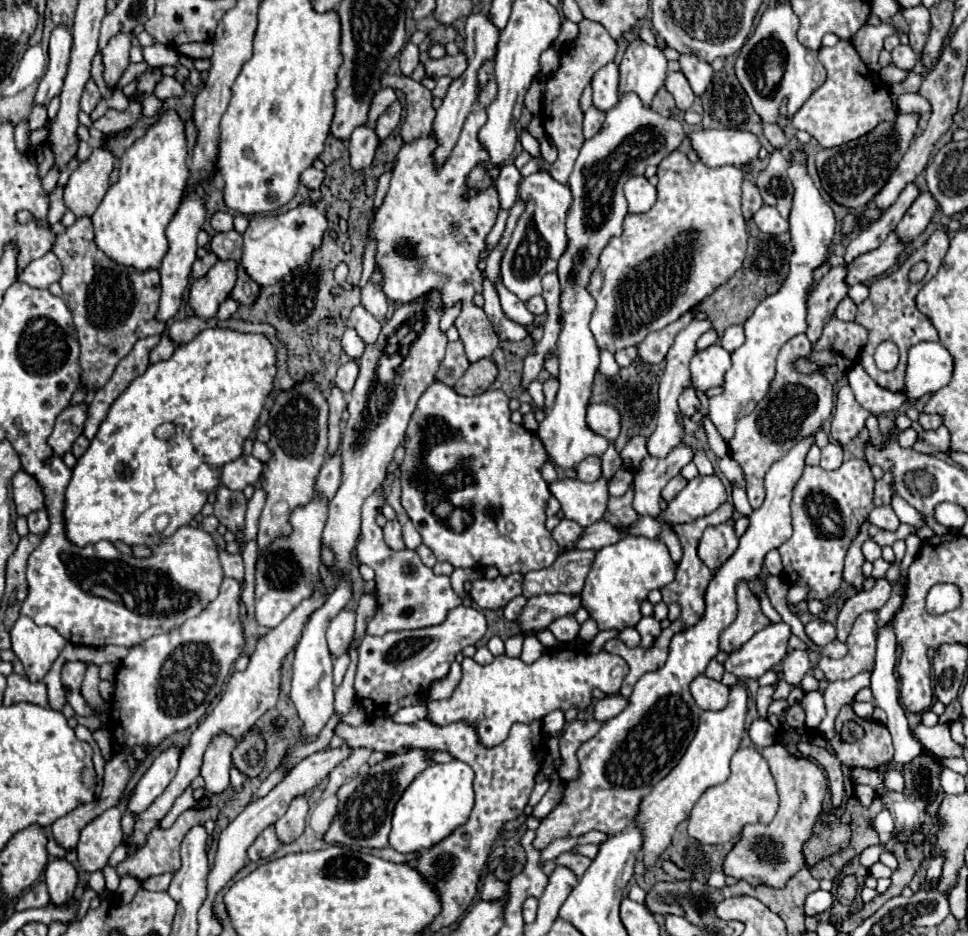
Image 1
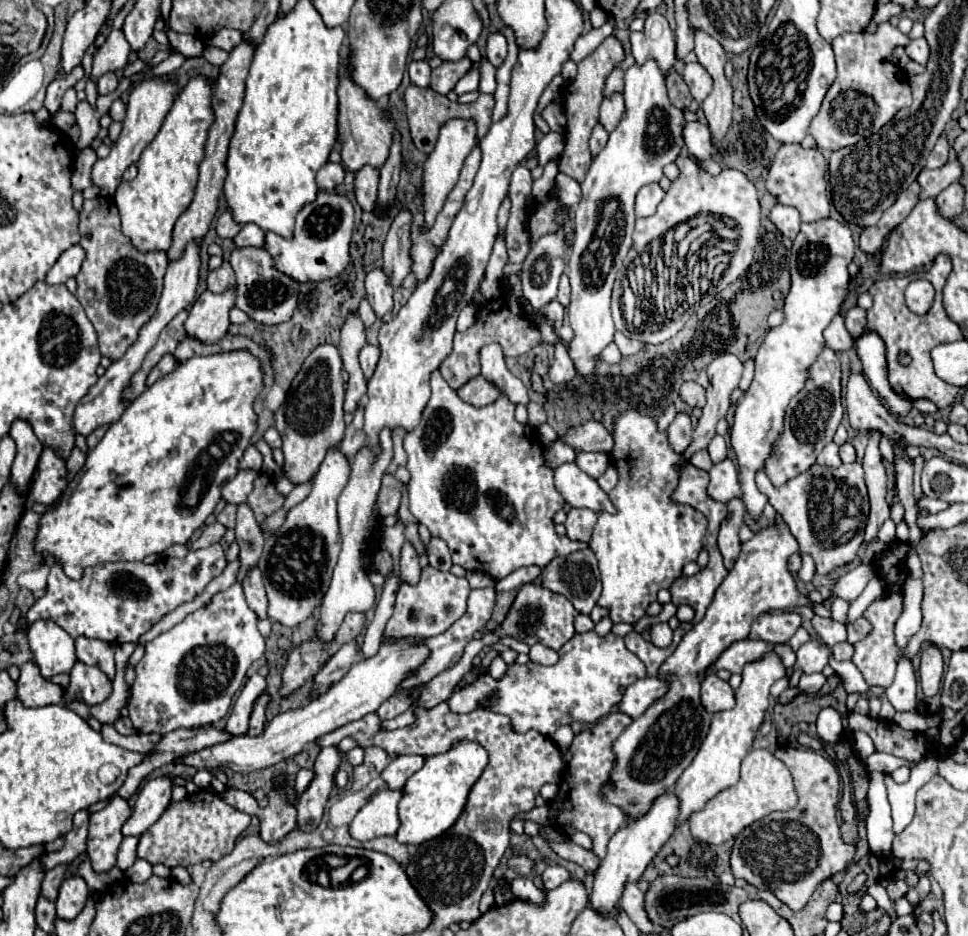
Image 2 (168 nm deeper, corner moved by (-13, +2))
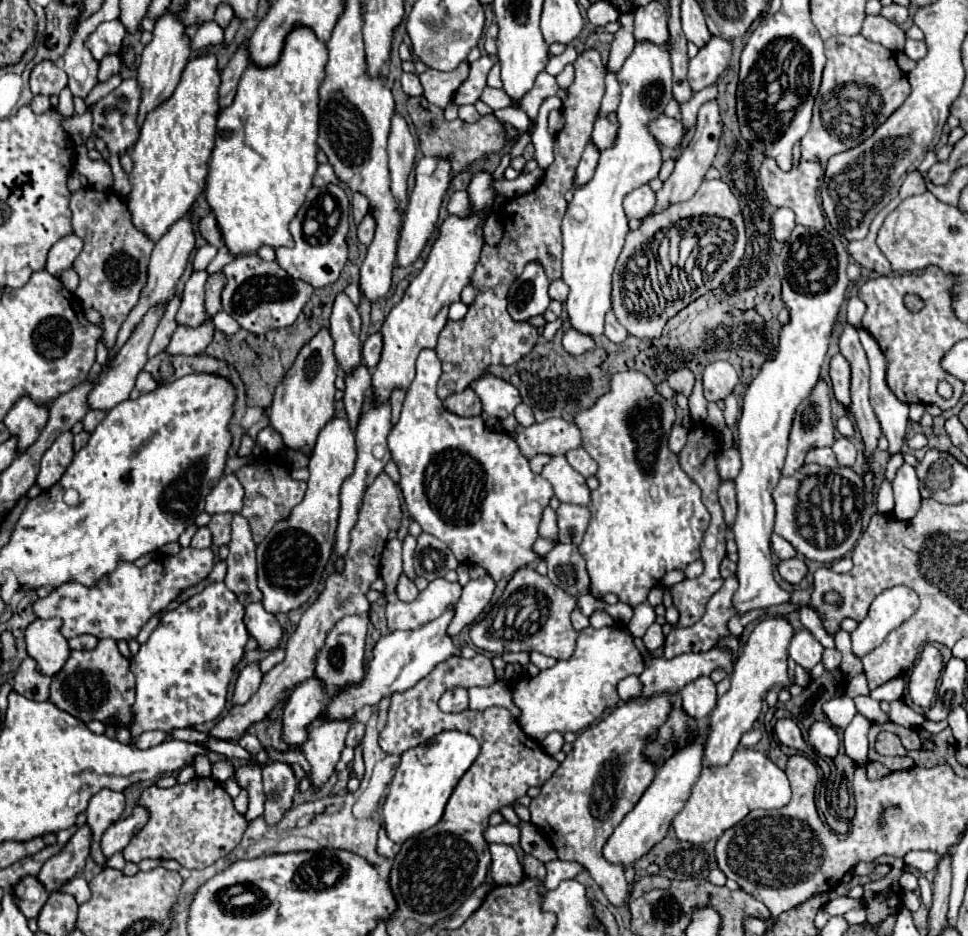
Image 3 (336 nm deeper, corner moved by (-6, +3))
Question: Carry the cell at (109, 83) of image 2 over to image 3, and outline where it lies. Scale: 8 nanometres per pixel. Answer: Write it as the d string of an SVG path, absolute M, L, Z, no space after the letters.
M106 54L102 60L100 60L100 72L98 72L98 80L100 82L106 82L110 76L118 74L122 68L122 62L120 62L120 56L118 54Z

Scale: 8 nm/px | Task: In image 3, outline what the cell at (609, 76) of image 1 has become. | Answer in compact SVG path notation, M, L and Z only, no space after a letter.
M610 114L606 118L596 120L594 132L592 132L592 142L602 152L602 150L614 146L616 134L618 134L618 118L616 118L616 114Z

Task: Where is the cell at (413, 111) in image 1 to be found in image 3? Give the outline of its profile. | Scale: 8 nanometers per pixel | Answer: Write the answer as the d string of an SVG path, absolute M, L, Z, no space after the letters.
M424 96L408 98L408 114L416 126L416 132L420 138L420 150L424 152L424 156L436 156L442 160L450 160L454 176L468 172L472 168L472 162L484 160L490 154L502 152L508 142L504 126L494 116L482 116L474 124L462 122L462 120L446 122L442 110L434 104L430 104Z

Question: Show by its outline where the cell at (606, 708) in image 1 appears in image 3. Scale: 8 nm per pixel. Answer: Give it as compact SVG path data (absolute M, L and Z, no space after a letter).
M634 638L634 643L638 650L640 650L642 656L644 656L644 672L640 674L640 680L644 684L644 690L642 690L642 698L648 698L652 694L658 694L658 692L670 692L670 694L678 694L686 684L690 684L692 680L700 678L700 676L710 676L712 670L716 668L724 668L726 672L732 672L732 654L730 652L724 652L720 648L712 648L708 652L688 652L688 654L680 654L672 660L666 660L666 658L650 658L647 649L645 648L641 638Z

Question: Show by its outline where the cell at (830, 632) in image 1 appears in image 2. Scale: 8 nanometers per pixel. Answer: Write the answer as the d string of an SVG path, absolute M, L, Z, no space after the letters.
M813 617L813 629L817 631L819 639L833 647L835 643L841 643L841 641L847 641L847 627L839 621L833 621L833 619L823 619L823 617Z

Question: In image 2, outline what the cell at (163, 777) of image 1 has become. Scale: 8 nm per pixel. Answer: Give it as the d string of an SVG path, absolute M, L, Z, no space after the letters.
M155 777L149 779L143 789L139 791L139 797L133 807L133 815L123 825L123 835L139 835L147 831L169 807L171 803L171 791L175 785L185 785L183 777Z

